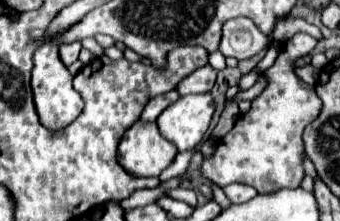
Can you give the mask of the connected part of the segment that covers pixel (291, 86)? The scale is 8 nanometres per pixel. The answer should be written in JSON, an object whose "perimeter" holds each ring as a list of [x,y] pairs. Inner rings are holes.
{"perimeter":[[[295,34],[287,40],[275,60],[265,72],[269,78],[267,88],[259,98],[251,102],[251,110],[239,116],[233,130],[225,134],[215,148],[213,156],[203,158],[199,174],[217,186],[229,186],[233,182],[249,184],[257,194],[273,194],[283,188],[299,188],[305,176],[303,170],[303,130],[321,112],[321,100],[315,88],[299,80],[293,72],[293,60],[309,54],[317,46],[317,40],[309,34]]]}

